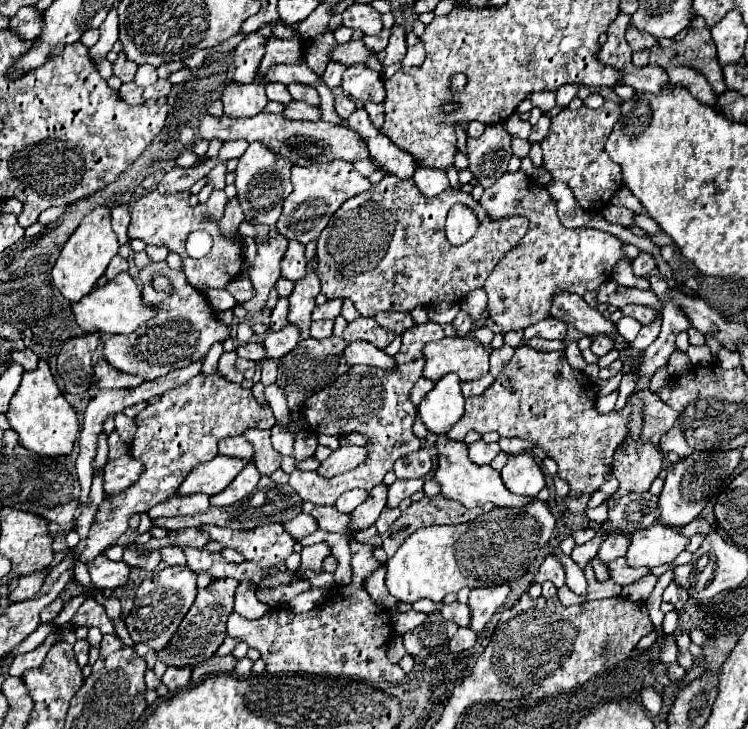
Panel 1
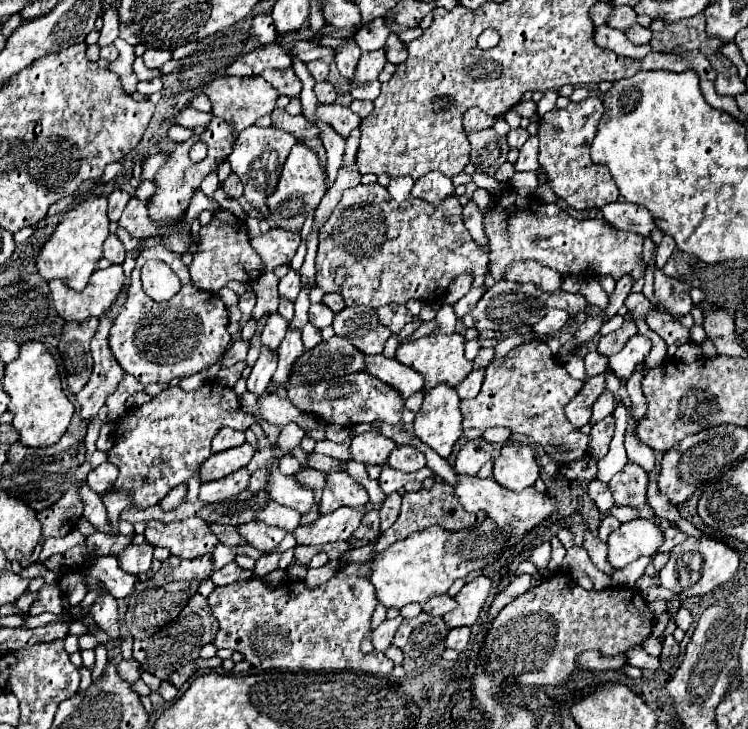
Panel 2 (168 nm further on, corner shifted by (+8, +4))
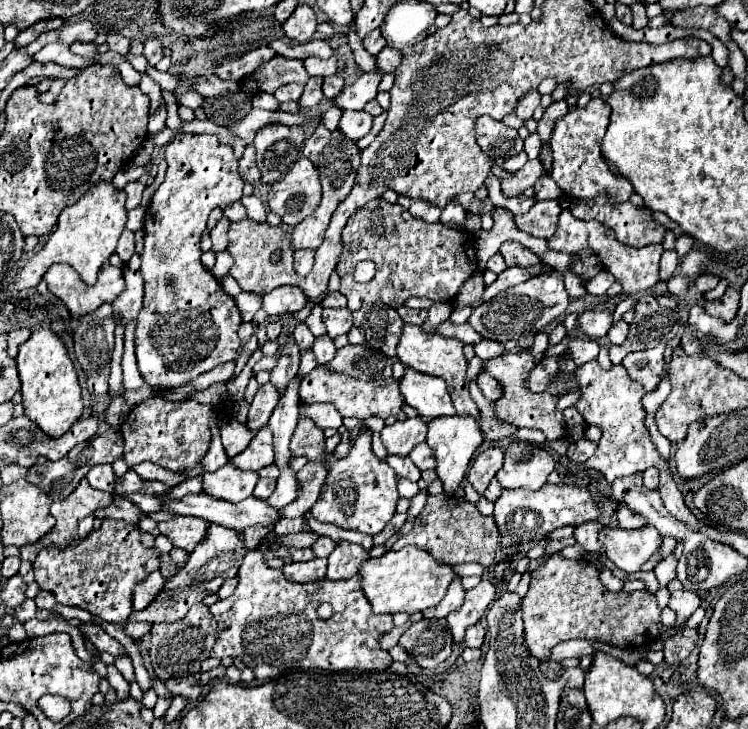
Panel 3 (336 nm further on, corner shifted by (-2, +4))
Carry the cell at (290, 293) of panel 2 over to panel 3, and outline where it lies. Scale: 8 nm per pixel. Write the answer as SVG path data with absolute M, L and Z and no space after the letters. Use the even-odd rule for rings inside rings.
M277 287L275 291L263 295L263 309L271 317L283 317L297 313L305 307L307 295L299 291L299 287Z

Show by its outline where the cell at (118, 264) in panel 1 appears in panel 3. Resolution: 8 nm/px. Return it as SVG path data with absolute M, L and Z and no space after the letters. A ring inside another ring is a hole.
M125 229L123 233L121 233L121 237L119 237L119 243L117 243L117 255L127 263L127 259L131 259L131 255L135 253L135 245L133 245L133 231L129 231L129 229Z

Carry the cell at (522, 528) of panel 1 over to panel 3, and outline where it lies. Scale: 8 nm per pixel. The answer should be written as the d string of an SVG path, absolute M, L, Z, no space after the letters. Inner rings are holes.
M407 545L401 551L389 551L379 559L369 559L361 563L359 575L363 579L361 587L363 593L367 595L367 601L373 605L375 613L415 613L415 611L425 611L429 607L435 607L449 583L457 577L451 567L439 565L429 551Z

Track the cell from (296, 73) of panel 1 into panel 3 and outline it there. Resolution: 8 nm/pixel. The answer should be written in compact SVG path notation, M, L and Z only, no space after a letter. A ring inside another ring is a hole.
M257 47L249 53L245 53L239 59L233 59L229 63L223 63L215 69L215 75L223 81L239 81L243 77L247 77L251 71L255 71L255 67L259 67L263 61L275 57L275 51L271 51L271 47Z

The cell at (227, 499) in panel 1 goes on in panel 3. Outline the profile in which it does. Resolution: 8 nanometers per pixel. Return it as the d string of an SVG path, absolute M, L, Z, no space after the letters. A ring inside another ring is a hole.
M231 461L217 471L205 471L203 475L203 491L211 497L239 503L245 497L253 495L259 477L253 471L243 471L235 467Z

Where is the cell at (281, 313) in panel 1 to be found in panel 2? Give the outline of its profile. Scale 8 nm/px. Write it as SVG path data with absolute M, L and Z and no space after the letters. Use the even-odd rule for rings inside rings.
M273 313L267 317L267 323L261 331L261 341L263 345L271 347L271 349L277 349L283 335L285 335L285 327L287 327L287 321L279 315L279 313Z

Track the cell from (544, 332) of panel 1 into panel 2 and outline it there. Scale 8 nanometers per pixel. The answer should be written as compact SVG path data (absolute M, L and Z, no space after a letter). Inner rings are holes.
M551 309L539 323L533 325L533 331L535 331L537 335L541 335L541 337L551 337L551 335L555 335L567 321L569 321L567 311Z

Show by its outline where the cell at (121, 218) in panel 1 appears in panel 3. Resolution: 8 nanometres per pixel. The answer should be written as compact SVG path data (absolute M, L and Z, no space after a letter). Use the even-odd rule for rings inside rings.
M131 181L125 187L125 193L127 193L127 209L133 209L133 207L137 207L141 203L143 189L145 189L145 183L143 181Z

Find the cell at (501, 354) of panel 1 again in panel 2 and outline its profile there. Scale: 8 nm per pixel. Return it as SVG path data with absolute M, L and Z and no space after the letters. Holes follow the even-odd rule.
M489 347L489 349L481 349L479 355L473 359L475 369L485 369L493 359L495 359L495 349L493 349L493 347Z

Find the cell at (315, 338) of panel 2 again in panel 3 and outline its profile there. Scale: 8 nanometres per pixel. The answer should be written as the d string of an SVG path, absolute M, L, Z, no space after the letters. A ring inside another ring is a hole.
M327 335L315 339L313 353L315 353L317 365L327 365L327 363L335 357L335 353L337 353L337 349L335 349L335 345L333 345L333 339L327 337Z

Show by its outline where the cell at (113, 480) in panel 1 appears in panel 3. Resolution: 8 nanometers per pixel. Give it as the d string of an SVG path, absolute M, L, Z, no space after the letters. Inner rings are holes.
M95 465L91 467L91 471L87 473L87 481L93 489L105 491L105 493L113 493L115 487L115 473L111 465Z

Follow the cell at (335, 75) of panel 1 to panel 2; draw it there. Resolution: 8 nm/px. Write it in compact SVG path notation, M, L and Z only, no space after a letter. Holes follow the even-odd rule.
M309 61L307 67L309 67L311 75L315 77L315 81L325 81L329 75L329 65L323 61Z

